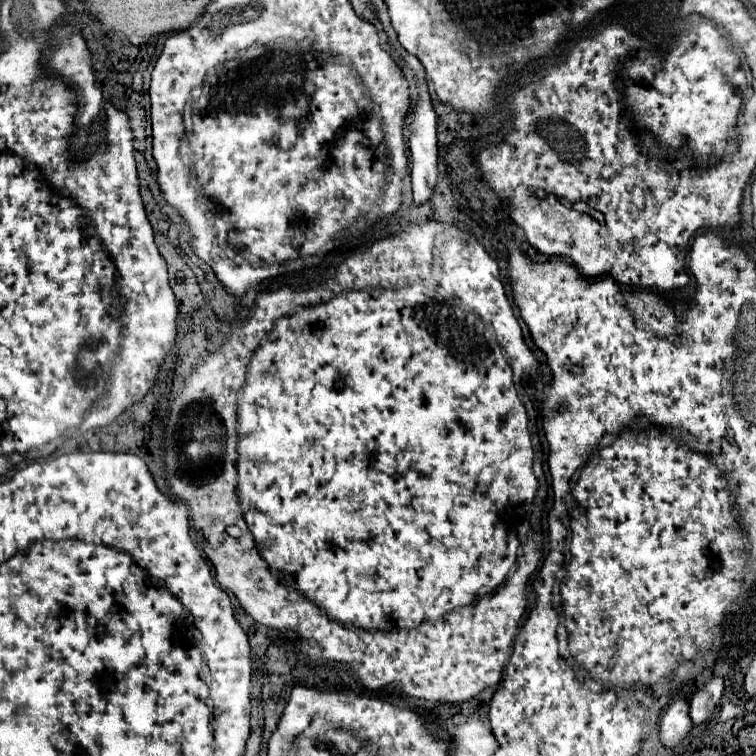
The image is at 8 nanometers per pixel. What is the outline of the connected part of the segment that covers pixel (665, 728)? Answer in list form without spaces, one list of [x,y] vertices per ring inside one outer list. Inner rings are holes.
[[[674,699],[660,719],[660,741],[666,747],[678,745],[692,727],[690,703],[686,699]]]

